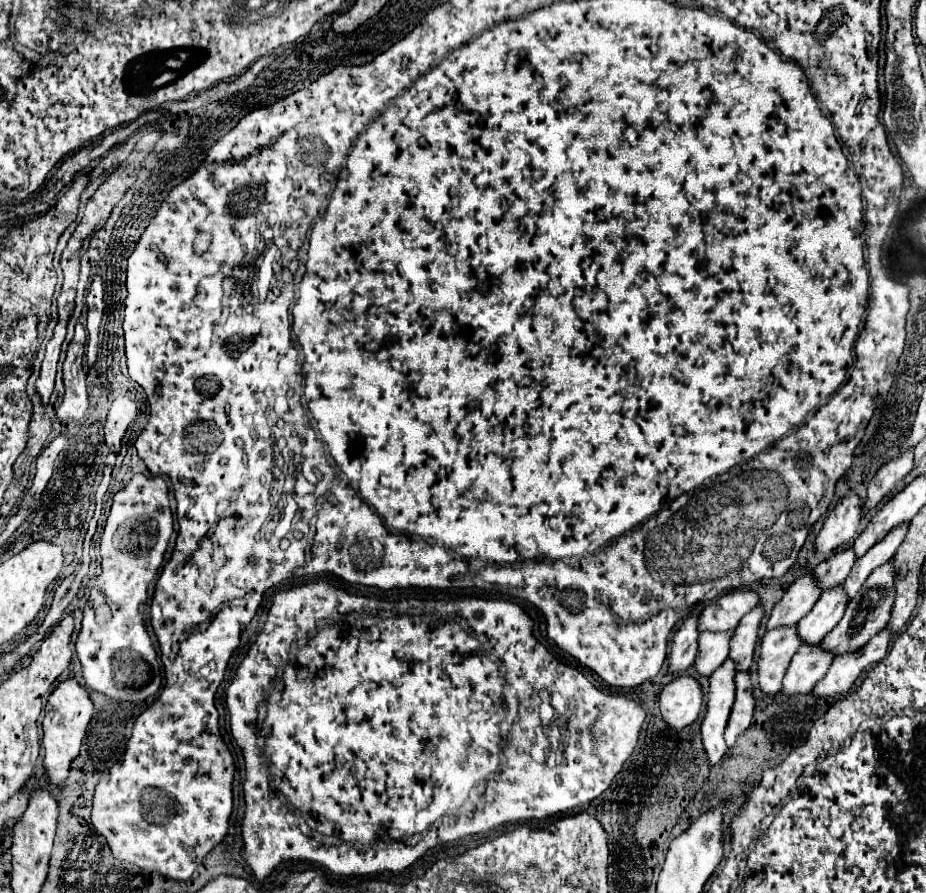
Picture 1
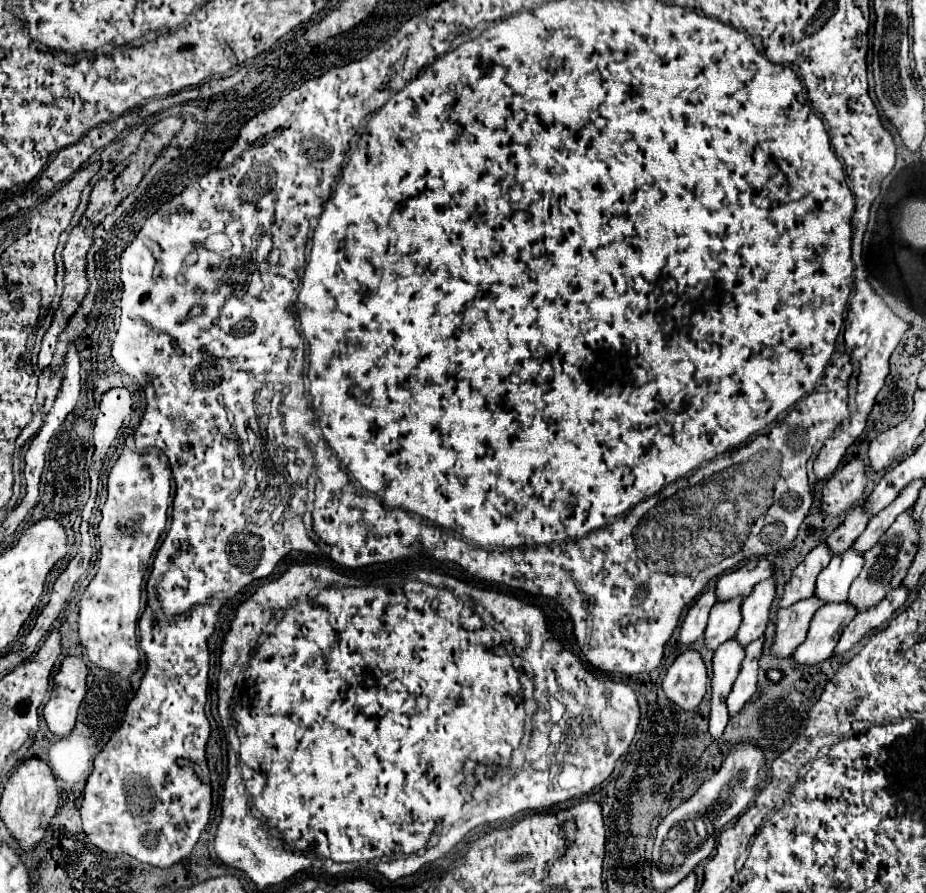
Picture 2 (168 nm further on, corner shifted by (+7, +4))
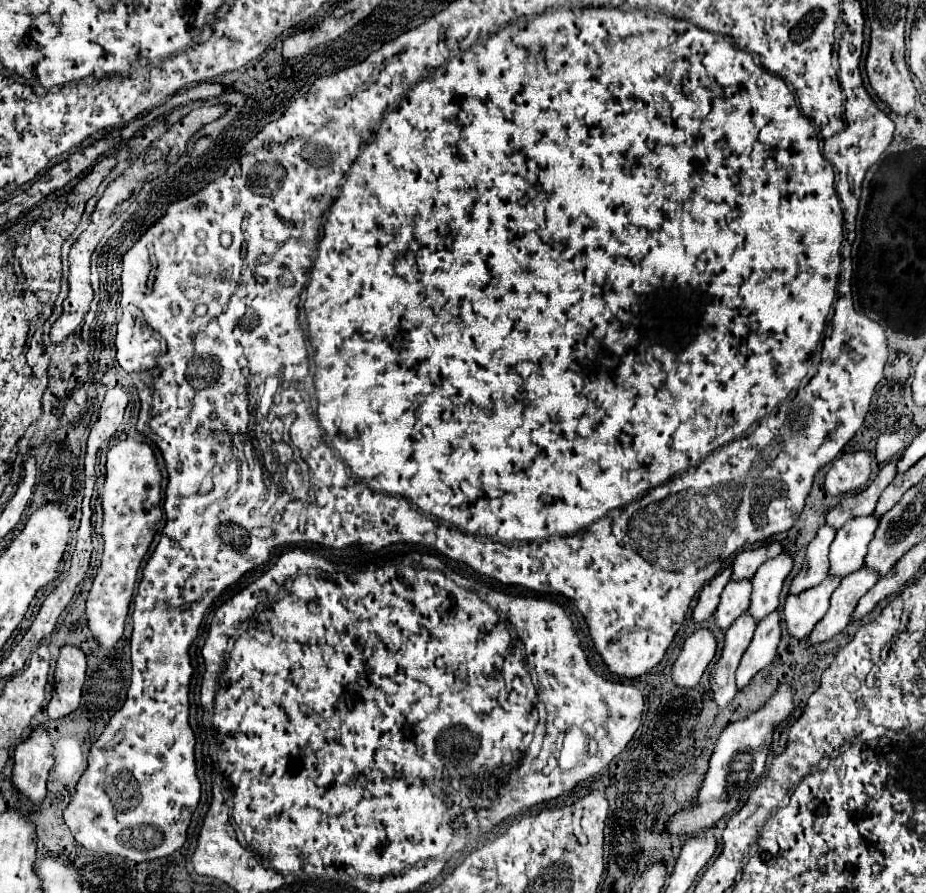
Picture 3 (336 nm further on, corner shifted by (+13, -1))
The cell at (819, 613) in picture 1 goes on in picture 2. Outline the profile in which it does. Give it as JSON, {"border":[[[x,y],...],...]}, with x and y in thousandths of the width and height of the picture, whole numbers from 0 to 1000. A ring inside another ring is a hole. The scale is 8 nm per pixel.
{"border":[[[921,614],[913,618],[913,623],[904,623],[895,629],[893,636],[887,638],[880,656],[880,667],[889,676],[900,676],[900,674],[910,674],[915,672],[915,663],[923,645],[932,636],[932,623],[923,620]]]}

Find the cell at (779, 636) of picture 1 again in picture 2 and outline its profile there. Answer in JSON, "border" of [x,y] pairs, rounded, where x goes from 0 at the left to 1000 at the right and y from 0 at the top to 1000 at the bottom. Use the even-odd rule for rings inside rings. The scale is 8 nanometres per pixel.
{"border":[[[876,667],[874,672],[865,672],[854,681],[846,681],[839,685],[837,714],[830,728],[835,737],[846,739],[859,730],[859,726],[869,717],[874,697],[878,688],[884,683],[884,679],[887,679],[887,672]]]}

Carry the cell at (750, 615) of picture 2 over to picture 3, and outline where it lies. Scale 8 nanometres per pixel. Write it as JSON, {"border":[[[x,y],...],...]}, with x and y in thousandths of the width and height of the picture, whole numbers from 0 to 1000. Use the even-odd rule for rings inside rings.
{"border":[[[846,617],[843,622],[828,626],[813,644],[813,666],[811,666],[809,686],[817,695],[841,680],[846,651],[854,642],[854,637],[856,637],[856,624],[852,617]]]}

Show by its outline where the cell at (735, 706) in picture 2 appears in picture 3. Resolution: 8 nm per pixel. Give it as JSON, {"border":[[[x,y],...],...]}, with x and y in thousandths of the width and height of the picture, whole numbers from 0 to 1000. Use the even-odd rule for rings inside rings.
{"border":[[[833,684],[824,691],[817,700],[811,722],[807,725],[798,749],[796,749],[796,769],[805,769],[817,751],[828,747],[837,738],[837,729],[843,716],[843,700],[841,700],[841,684]]]}

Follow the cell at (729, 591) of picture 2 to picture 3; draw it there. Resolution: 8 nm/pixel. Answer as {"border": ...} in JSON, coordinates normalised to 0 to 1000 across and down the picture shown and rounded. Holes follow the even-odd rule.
{"border":[[[833,606],[833,608],[822,610],[822,613],[798,617],[794,628],[792,628],[792,646],[789,648],[813,646],[815,639],[820,637],[820,633],[824,633],[824,628],[839,624],[843,617],[846,617],[846,613],[841,606]]]}

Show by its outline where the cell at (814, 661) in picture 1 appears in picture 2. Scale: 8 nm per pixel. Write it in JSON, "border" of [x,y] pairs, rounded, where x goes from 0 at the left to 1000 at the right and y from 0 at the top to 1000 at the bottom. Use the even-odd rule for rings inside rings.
{"border":[[[913,674],[887,679],[876,694],[869,719],[856,730],[856,741],[863,746],[874,746],[893,739],[917,694],[921,694],[921,681],[917,681]]]}

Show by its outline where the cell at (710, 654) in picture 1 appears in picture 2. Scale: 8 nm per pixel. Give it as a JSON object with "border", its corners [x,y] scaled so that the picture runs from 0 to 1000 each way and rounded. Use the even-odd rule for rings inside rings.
{"border":[[[785,672],[783,676],[772,674],[759,710],[761,726],[774,728],[781,719],[794,712],[798,699],[800,699],[800,672]]]}

